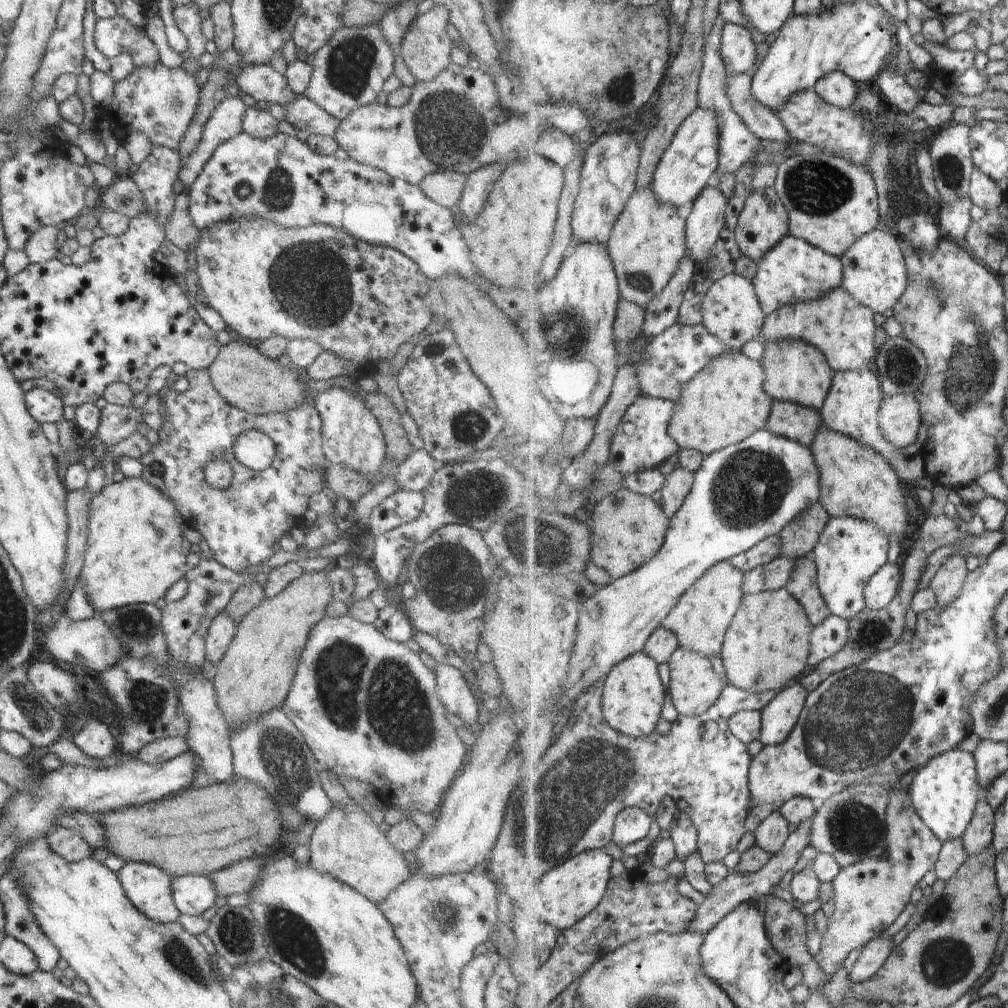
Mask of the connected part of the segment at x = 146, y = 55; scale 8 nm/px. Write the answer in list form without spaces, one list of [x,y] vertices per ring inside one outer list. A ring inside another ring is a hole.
[[[122,17],[99,19],[95,26],[95,45],[111,59],[121,52],[130,51],[136,65],[151,65],[160,61],[158,50],[145,30],[140,33]]]

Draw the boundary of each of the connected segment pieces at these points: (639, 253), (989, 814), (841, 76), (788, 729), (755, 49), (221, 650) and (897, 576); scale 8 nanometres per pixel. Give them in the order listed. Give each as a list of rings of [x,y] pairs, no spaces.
[[[652,187],[637,189],[620,215],[607,244],[619,276],[623,302],[634,302],[647,308],[655,296],[668,286],[689,251],[687,228],[687,219],[680,216],[680,209],[675,204],[664,202]]]
[[[986,798],[978,803],[975,818],[968,827],[964,836],[965,845],[969,856],[983,853],[992,846],[995,839],[995,828],[997,823],[997,810]]]
[[[836,70],[822,77],[815,88],[822,98],[838,108],[855,106],[858,83],[847,72]]]
[[[804,681],[779,692],[763,710],[763,735],[761,741],[768,745],[782,744],[800,722],[810,691]]]
[[[738,23],[725,26],[721,49],[730,75],[750,73],[759,59],[759,47],[751,30]]]
[[[226,610],[217,612],[211,620],[205,638],[205,658],[217,665],[235,637],[237,621]]]
[[[896,563],[881,568],[866,590],[867,606],[876,610],[890,606],[899,595],[903,578],[902,568]]]

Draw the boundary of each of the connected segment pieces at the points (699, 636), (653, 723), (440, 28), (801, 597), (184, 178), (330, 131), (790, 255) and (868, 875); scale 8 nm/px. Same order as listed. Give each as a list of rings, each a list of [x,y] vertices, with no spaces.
[[[724,561],[709,568],[707,573],[693,587],[682,595],[679,605],[663,622],[663,626],[679,636],[682,647],[704,653],[706,656],[721,657],[726,632],[742,606],[745,572],[733,561]]]
[[[642,651],[620,663],[605,682],[603,711],[608,722],[634,738],[651,735],[662,720],[662,708],[669,690],[662,682],[659,662]]]
[[[435,4],[425,13],[420,13],[414,17],[410,26],[405,30],[403,39],[401,40],[401,51],[399,56],[402,57],[404,64],[411,70],[411,73],[418,81],[429,81],[438,76],[451,63],[451,52],[454,42],[450,39],[446,27],[449,20],[449,12],[447,8],[444,10],[436,10],[436,8],[444,8],[442,4]]]
[[[804,555],[796,560],[799,560],[797,569],[787,582],[786,588],[804,605],[813,624],[820,626],[833,612],[821,591],[815,555]]]
[[[240,98],[224,99],[214,110],[204,125],[201,141],[193,154],[185,161],[185,167],[179,170],[178,178],[189,187],[203,170],[205,162],[222,143],[227,143],[242,133],[241,122],[247,105]]]
[[[297,95],[295,99],[292,99],[288,104],[284,106],[284,116],[283,120],[286,120],[288,124],[291,124],[294,127],[297,127],[298,130],[303,130],[308,135],[322,135],[322,136],[331,136],[335,135],[336,129],[339,125],[339,120],[334,118],[331,114],[324,110],[320,110],[320,107],[317,107],[316,103],[313,103],[306,98],[306,95]]]
[[[792,234],[780,241],[757,264],[753,278],[760,302],[768,315],[791,304],[822,298],[843,284],[844,263],[838,256]]]
[[[899,782],[890,787],[891,805],[887,812],[889,824],[886,858],[863,859],[842,869],[835,878],[835,911],[817,954],[820,966],[830,975],[838,975],[842,963],[856,948],[866,947],[872,939],[886,932],[912,902],[912,894],[924,876],[936,868],[943,840],[924,822],[915,809],[911,786],[898,790]]]

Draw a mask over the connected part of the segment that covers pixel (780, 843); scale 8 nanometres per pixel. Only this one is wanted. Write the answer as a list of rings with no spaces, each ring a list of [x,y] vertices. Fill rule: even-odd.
[[[780,810],[774,811],[765,821],[763,821],[756,830],[757,843],[766,850],[769,850],[773,856],[782,851],[787,843],[790,832],[790,821],[782,814]]]

